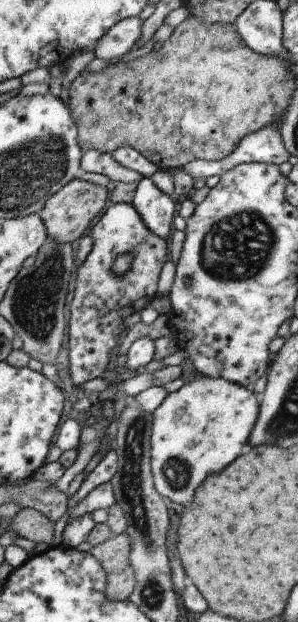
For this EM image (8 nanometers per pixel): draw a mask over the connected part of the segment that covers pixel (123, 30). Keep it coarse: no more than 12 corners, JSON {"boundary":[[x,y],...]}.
{"boundary":[[137,17],[116,22],[101,36],[97,58],[120,57],[139,38]]}

